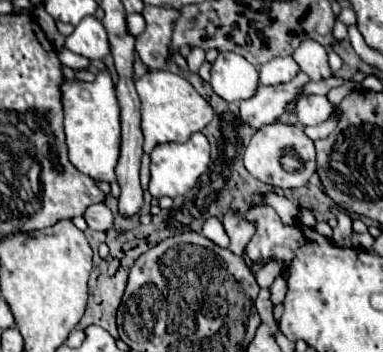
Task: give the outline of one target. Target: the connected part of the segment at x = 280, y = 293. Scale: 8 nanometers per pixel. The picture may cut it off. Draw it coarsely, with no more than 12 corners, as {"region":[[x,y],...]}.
{"region":[[288,271],[272,283],[272,303],[284,301],[288,291]]}

